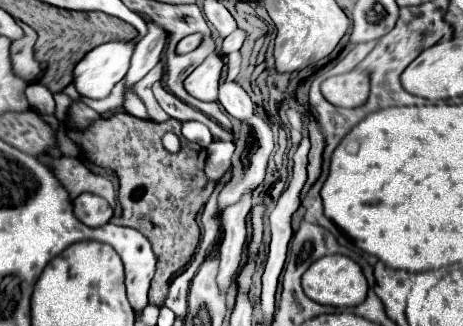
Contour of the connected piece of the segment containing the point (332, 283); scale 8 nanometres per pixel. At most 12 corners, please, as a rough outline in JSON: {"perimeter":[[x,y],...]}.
{"perimeter":[[346,255],[312,263],[302,287],[316,303],[358,305],[368,283]]}

